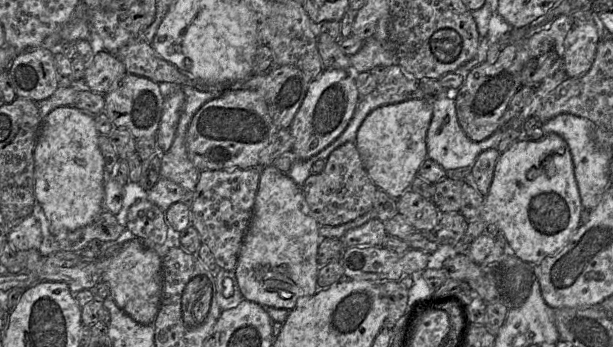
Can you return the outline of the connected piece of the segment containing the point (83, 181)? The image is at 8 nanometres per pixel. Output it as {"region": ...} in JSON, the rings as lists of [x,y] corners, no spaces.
{"region":[[[74,106],[55,108],[42,123],[34,147],[34,190],[36,202],[42,208],[53,236],[90,224],[104,210],[104,183],[109,175],[104,168],[98,137],[94,116]]]}

